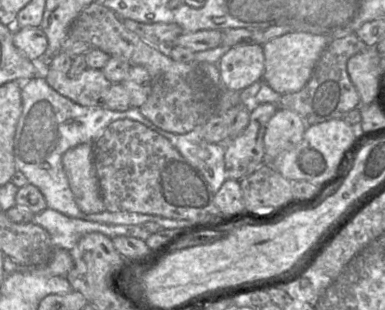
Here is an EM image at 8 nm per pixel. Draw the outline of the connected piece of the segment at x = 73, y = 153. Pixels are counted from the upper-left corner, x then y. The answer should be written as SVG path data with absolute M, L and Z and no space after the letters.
M82 143L67 150L62 156L62 165L78 208L86 214L105 211L94 165L93 143Z

